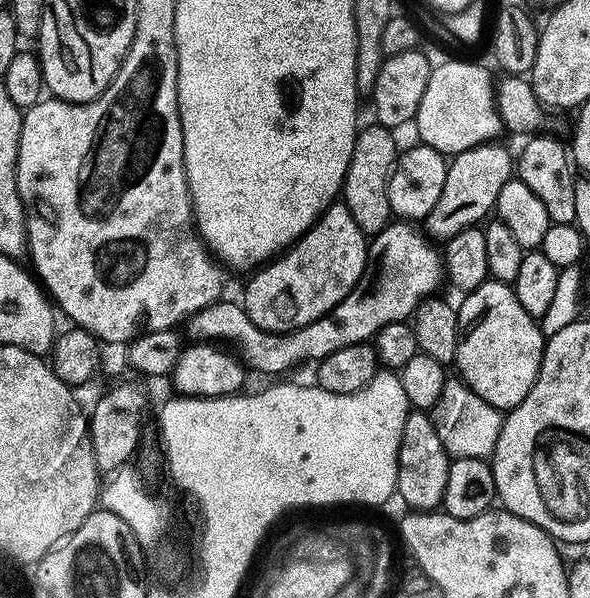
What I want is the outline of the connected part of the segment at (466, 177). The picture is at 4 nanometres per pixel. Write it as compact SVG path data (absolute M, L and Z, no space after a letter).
M486 142L452 157L447 186L441 188L439 206L435 206L427 221L428 235L434 241L453 242L459 234L463 234L469 228L478 227L494 215L503 186L507 186L507 182L515 176L514 153L509 153L503 145L497 143Z

